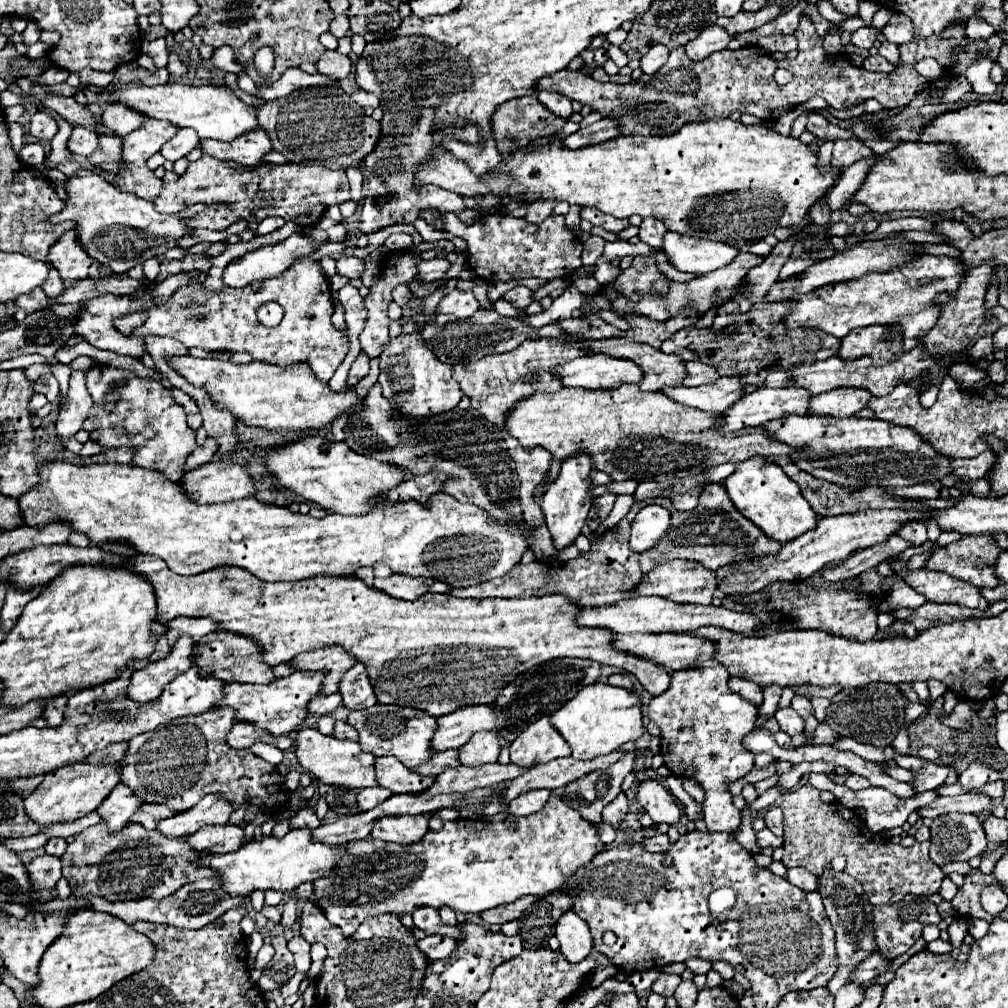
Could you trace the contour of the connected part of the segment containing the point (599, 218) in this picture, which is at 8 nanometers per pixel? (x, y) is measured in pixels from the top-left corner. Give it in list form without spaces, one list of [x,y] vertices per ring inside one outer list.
[[[582,208],[580,214],[582,214],[582,218],[590,220],[594,226],[600,226],[600,228],[614,232],[614,234],[618,234],[630,226],[630,222],[626,218],[614,218],[610,214],[602,214],[598,208]]]

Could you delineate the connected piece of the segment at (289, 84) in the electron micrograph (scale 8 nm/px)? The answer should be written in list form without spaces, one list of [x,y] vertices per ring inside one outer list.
[[[290,68],[274,84],[260,86],[258,96],[264,100],[278,100],[290,96],[294,90],[312,86],[340,86],[340,82],[334,78],[326,78],[324,74],[306,74],[300,68]]]

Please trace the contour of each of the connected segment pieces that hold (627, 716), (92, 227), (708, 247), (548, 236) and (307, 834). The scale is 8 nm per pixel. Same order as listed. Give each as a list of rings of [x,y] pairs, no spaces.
[[[592,684],[586,686],[586,690],[580,690],[570,702],[562,706],[562,710],[552,714],[552,726],[570,744],[572,758],[578,760],[590,760],[608,754],[626,742],[636,742],[644,734],[638,694],[610,684]]]
[[[80,170],[76,178],[70,178],[66,192],[66,208],[60,214],[54,214],[50,222],[74,220],[78,238],[82,240],[88,256],[98,262],[106,262],[114,274],[124,274],[132,266],[142,264],[152,256],[160,256],[170,248],[176,248],[182,236],[194,232],[194,228],[190,228],[186,220],[198,218],[198,214],[206,210],[206,206],[194,204],[182,214],[160,214],[154,210],[154,204],[150,200],[122,192],[104,176],[90,170]]]
[[[666,232],[662,248],[670,264],[674,264],[682,272],[694,274],[706,274],[728,266],[740,254],[740,250],[730,244],[684,236],[678,232]]]
[[[454,213],[442,214],[443,230],[452,236],[460,236],[468,244],[468,264],[478,278],[486,282],[508,282],[522,278],[554,280],[570,276],[582,266],[582,242],[566,228],[562,214],[552,214],[540,224],[526,222],[526,218],[514,218],[512,214],[486,214],[474,224],[464,224]]]
[[[294,828],[284,838],[264,838],[262,842],[246,842],[240,850],[230,854],[206,854],[202,858],[204,866],[220,872],[224,890],[230,896],[248,896],[252,890],[296,890],[300,884],[324,878],[334,870],[334,862],[346,854],[346,846],[324,846],[324,842],[312,840],[310,828]]]

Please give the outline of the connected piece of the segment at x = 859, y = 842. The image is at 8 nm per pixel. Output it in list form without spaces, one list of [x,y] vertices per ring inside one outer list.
[[[802,784],[794,790],[788,790],[782,796],[780,806],[784,810],[782,862],[786,868],[804,866],[814,874],[822,872],[826,864],[832,862],[832,858],[846,856],[846,874],[850,874],[862,884],[870,904],[874,906],[900,902],[906,894],[930,896],[940,890],[944,872],[930,860],[928,842],[916,842],[910,848],[902,844],[892,844],[872,834],[862,822],[852,818],[854,810],[844,808],[840,802],[822,802],[818,790],[810,784]]]

